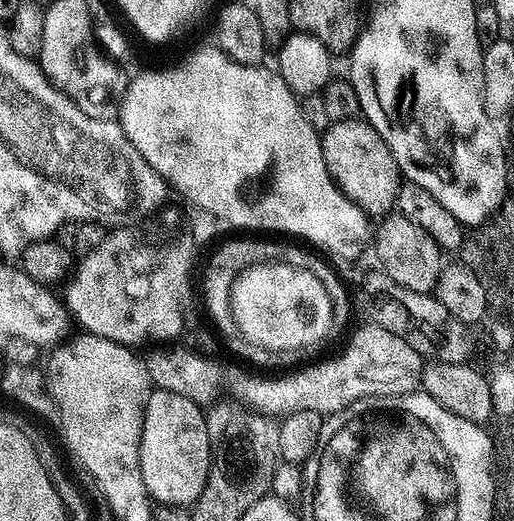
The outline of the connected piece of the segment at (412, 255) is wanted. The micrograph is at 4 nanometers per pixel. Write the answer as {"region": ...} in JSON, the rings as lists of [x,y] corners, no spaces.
{"region":[[[392,211],[388,216],[380,217],[378,226],[371,236],[371,244],[377,247],[377,260],[380,271],[399,282],[407,290],[432,293],[437,286],[437,279],[443,267],[443,253],[440,246],[427,234],[427,230],[415,226],[411,218],[399,211]]]}

